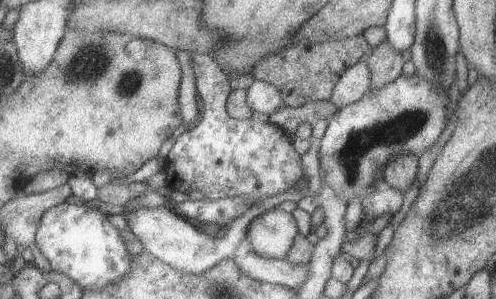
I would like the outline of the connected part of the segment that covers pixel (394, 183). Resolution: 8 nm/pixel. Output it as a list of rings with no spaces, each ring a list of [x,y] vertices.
[[[402,153],[390,159],[382,169],[384,185],[394,187],[396,191],[404,194],[417,178],[417,158],[412,153]]]

